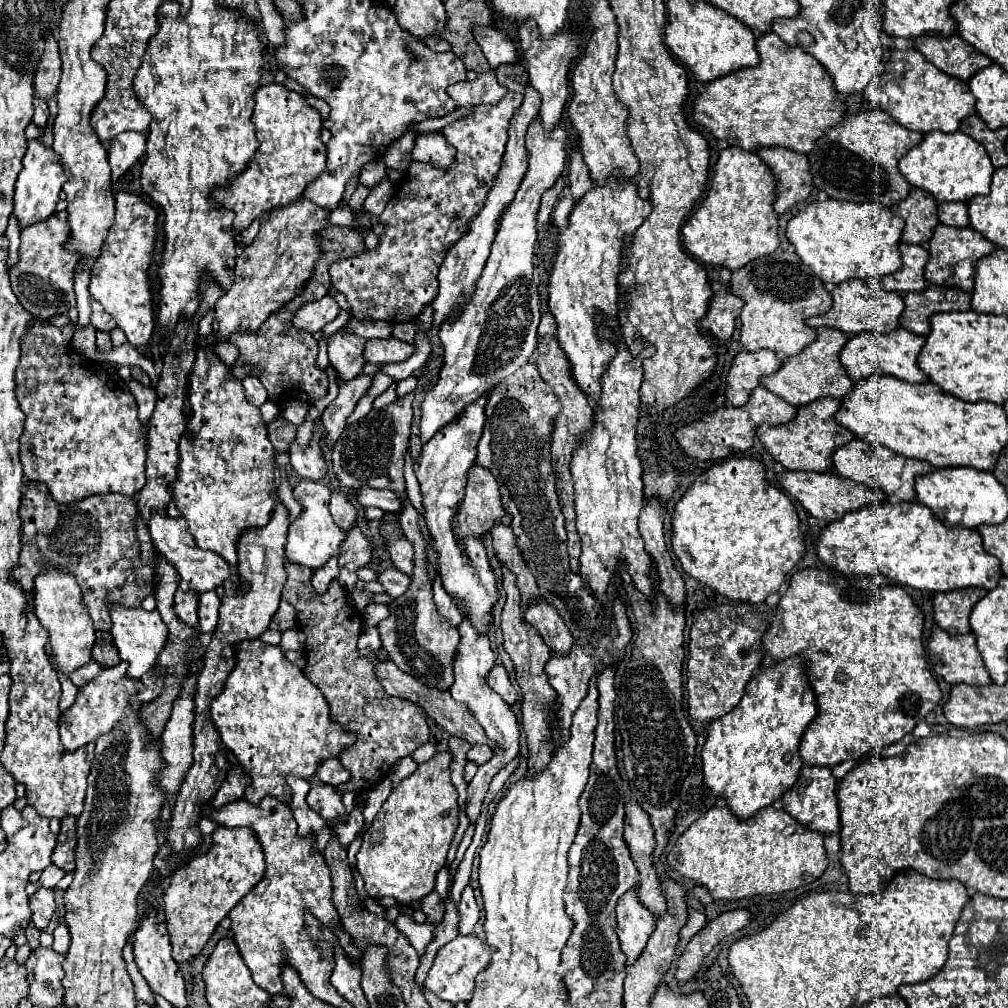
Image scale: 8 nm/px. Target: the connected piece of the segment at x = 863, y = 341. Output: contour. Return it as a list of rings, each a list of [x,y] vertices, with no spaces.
[[[897,328],[889,334],[873,334],[873,332],[861,332],[849,338],[849,342],[845,344],[845,348],[841,350],[839,358],[841,364],[845,366],[847,374],[851,376],[851,380],[863,380],[869,376],[893,376],[911,384],[921,384],[927,382],[929,376],[917,366],[917,356],[921,352],[921,348],[925,346],[925,336],[913,334],[909,330]]]

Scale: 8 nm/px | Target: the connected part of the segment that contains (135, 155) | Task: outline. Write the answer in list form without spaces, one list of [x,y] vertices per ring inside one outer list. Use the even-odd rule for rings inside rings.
[[[123,132],[111,140],[109,148],[111,180],[117,180],[145,154],[145,140],[147,134],[137,134],[137,132]]]

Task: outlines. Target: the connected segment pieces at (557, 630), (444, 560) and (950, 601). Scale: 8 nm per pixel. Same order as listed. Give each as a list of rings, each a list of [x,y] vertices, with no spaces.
[[[539,598],[539,602],[527,608],[525,622],[539,632],[539,636],[553,654],[561,654],[561,656],[569,654],[573,646],[573,638],[565,622],[559,618],[557,610],[551,604],[547,604],[543,598]]]
[[[489,392],[479,398],[479,402],[471,402],[457,422],[445,426],[445,430],[439,430],[425,446],[423,456],[417,468],[417,480],[423,494],[423,506],[425,506],[425,522],[427,528],[435,540],[435,550],[439,552],[439,574],[443,580],[443,586],[449,594],[461,598],[469,614],[467,618],[477,628],[479,634],[487,634],[487,626],[491,622],[491,610],[497,600],[497,588],[495,588],[495,574],[489,566],[485,546],[479,538],[461,538],[455,530],[455,514],[457,506],[463,498],[465,490],[465,474],[475,464],[477,456],[477,442],[483,432],[485,424],[485,402]]]
[[[963,588],[951,592],[937,592],[933,600],[935,622],[949,634],[971,632],[969,614],[973,606],[987,594],[983,588]]]

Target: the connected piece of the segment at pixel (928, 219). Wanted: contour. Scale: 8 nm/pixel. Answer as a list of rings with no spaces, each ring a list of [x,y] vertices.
[[[913,188],[909,196],[891,210],[905,220],[905,230],[901,236],[905,244],[927,244],[933,236],[933,228],[939,224],[937,200],[919,188]]]

